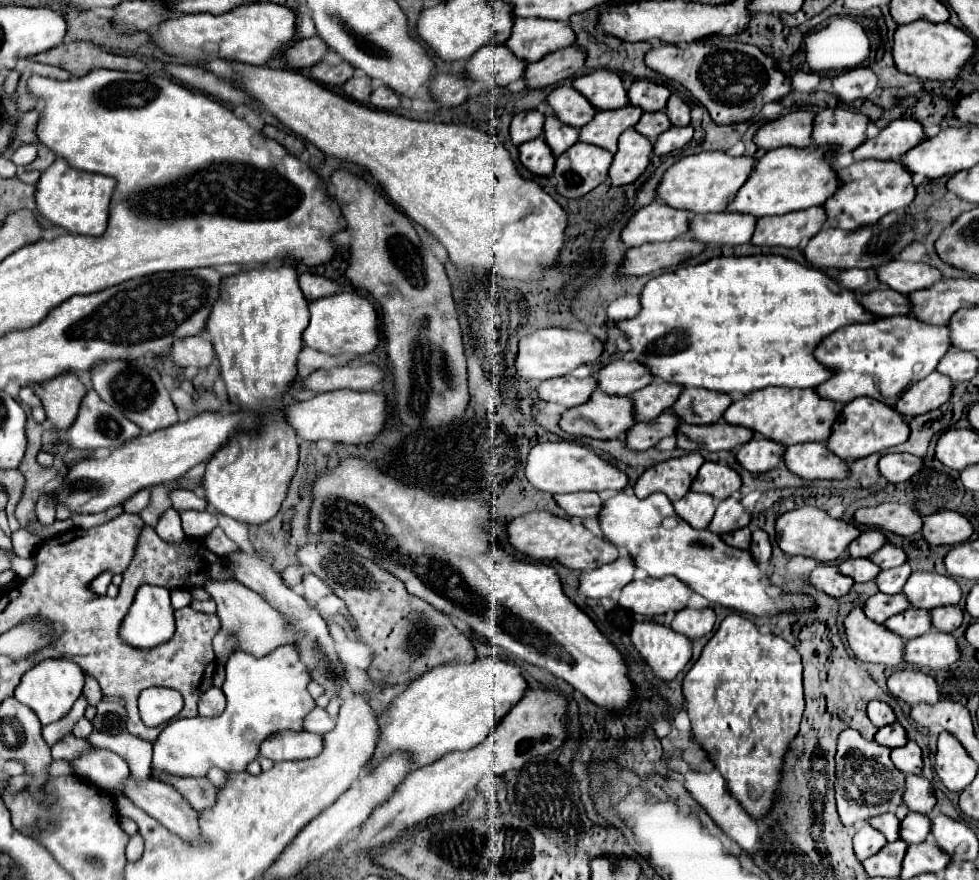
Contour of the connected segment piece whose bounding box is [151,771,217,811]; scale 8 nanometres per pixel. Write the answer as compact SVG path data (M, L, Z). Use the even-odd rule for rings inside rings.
M151 771L151 777L175 787L197 811L209 809L215 799L217 799L217 789L213 783L209 783L205 777L195 779L195 777L177 777L177 775L167 775L161 771Z

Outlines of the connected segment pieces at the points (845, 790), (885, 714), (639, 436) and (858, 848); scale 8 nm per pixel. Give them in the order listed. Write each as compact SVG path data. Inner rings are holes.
M845 729L837 741L837 781L835 799L837 813L843 825L861 825L869 817L881 815L889 809L889 803L901 803L905 775L897 771L889 759L891 749L867 741L855 729Z
M871 701L867 705L867 717L871 719L871 723L881 729L889 723L895 721L895 715L893 715L893 709L887 705L887 703L881 703L881 701Z
M663 411L653 421L635 423L627 431L627 435L623 439L623 445L631 451L645 451L649 447L655 447L663 437L673 435L677 425L679 425L679 419L675 419L675 415L671 415L669 411Z
M863 825L855 837L853 837L853 851L855 851L855 857L859 861L865 861L867 857L879 853L879 849L887 843L887 839L883 839L883 835L873 829L871 825Z

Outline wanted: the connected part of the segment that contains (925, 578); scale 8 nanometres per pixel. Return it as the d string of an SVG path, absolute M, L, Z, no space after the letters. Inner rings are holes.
M919 571L913 573L903 591L901 591L909 605L933 609L941 605L957 605L961 599L961 589L953 577L939 575L933 571Z

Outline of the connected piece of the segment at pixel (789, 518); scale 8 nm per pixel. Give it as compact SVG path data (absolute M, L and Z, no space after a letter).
M801 507L795 511L787 511L775 521L777 545L785 555L803 555L821 563L831 563L839 559L847 551L847 545L859 537L859 533L861 531L853 523L833 519L817 507Z

